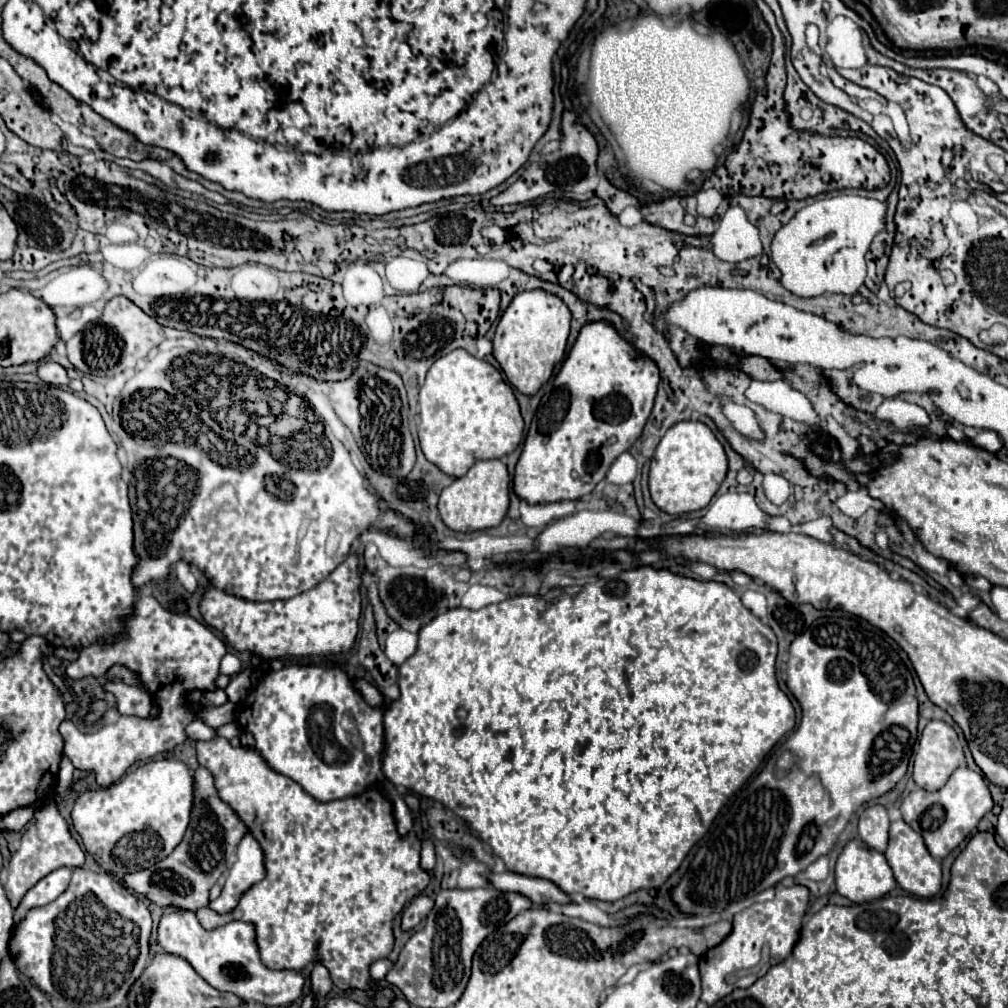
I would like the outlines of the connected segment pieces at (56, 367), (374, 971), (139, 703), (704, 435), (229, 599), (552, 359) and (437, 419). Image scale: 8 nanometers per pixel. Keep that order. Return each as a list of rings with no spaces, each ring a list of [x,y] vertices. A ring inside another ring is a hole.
[[[41,363],[37,375],[55,387],[67,387],[69,385],[69,377],[67,377],[67,369],[61,367],[59,363]]]
[[[381,959],[381,961],[373,963],[373,967],[371,967],[371,975],[373,975],[373,979],[375,979],[375,981],[385,979],[385,975],[389,973],[391,967],[393,967],[393,963],[391,963],[389,959]]]
[[[105,683],[107,691],[113,693],[117,701],[117,711],[121,715],[137,715],[137,717],[149,717],[151,709],[151,695],[145,689],[129,687],[125,683]]]
[[[693,419],[681,421],[675,423],[663,435],[651,459],[649,469],[651,499],[661,511],[669,515],[693,513],[709,505],[711,497],[717,493],[725,475],[727,475],[727,455],[723,445],[713,435],[713,431],[701,421]]]
[[[349,553],[325,581],[291,599],[251,603],[209,587],[199,609],[205,623],[217,629],[235,651],[247,649],[265,659],[337,655],[349,651],[355,643],[361,617],[361,585],[363,575],[359,575],[359,555]]]
[[[531,289],[517,293],[501,315],[493,335],[493,355],[507,381],[525,395],[535,395],[539,387],[559,369],[565,357],[571,311],[557,295]]]
[[[455,349],[439,357],[427,371],[427,379],[419,391],[421,425],[419,443],[425,457],[437,465],[443,473],[451,477],[463,477],[475,461],[499,459],[517,449],[523,439],[523,417],[519,413],[519,403],[509,383],[503,381],[501,373],[487,361],[473,357],[465,349]]]

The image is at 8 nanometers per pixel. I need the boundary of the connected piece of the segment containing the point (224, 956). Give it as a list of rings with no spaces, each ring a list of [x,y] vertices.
[[[171,909],[161,915],[157,927],[159,945],[173,955],[181,955],[191,967],[219,991],[231,991],[245,1001],[255,1001],[265,1007],[289,1007],[295,1003],[305,987],[305,977],[299,971],[275,971],[263,965],[255,941],[253,923],[231,921],[217,929],[203,929],[193,911]]]

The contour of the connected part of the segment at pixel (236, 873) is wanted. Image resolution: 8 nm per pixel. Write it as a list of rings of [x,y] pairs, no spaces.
[[[247,833],[241,843],[237,845],[237,863],[231,867],[229,877],[225,881],[225,887],[221,895],[209,903],[209,907],[217,913],[229,913],[237,905],[239,897],[255,883],[259,883],[265,877],[265,863],[263,863],[263,851],[259,843],[253,839],[251,833]]]

